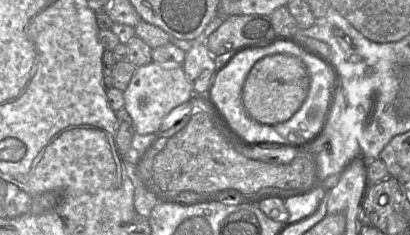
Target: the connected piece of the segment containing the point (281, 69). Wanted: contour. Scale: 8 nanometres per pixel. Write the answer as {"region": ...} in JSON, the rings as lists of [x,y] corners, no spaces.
{"region":[[[272,54],[258,60],[248,73],[242,89],[242,103],[248,115],[265,125],[289,120],[303,105],[310,87],[306,65],[296,56]]]}

